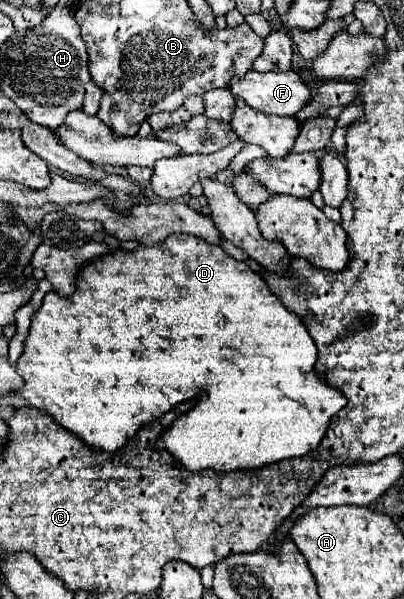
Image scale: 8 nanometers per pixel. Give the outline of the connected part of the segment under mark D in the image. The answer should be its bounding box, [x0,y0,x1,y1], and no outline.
[16,233,346,471]

